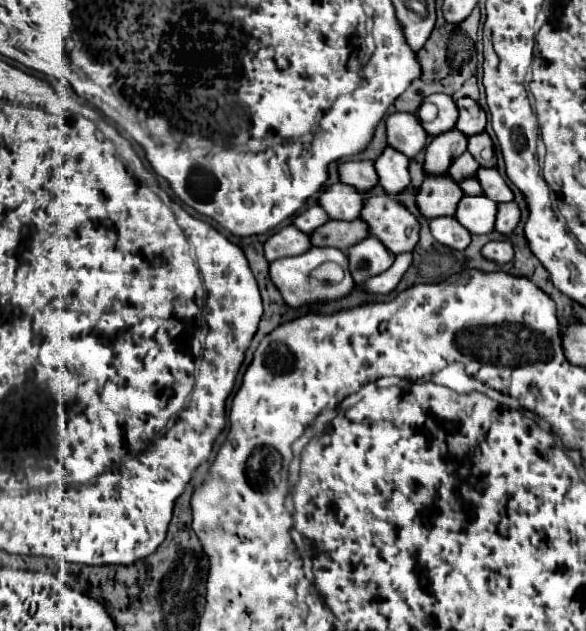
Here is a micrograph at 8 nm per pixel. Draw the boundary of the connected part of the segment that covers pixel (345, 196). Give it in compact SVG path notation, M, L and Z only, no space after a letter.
M338 182L328 186L326 192L320 194L318 202L332 220L356 220L360 218L364 196L356 188Z

